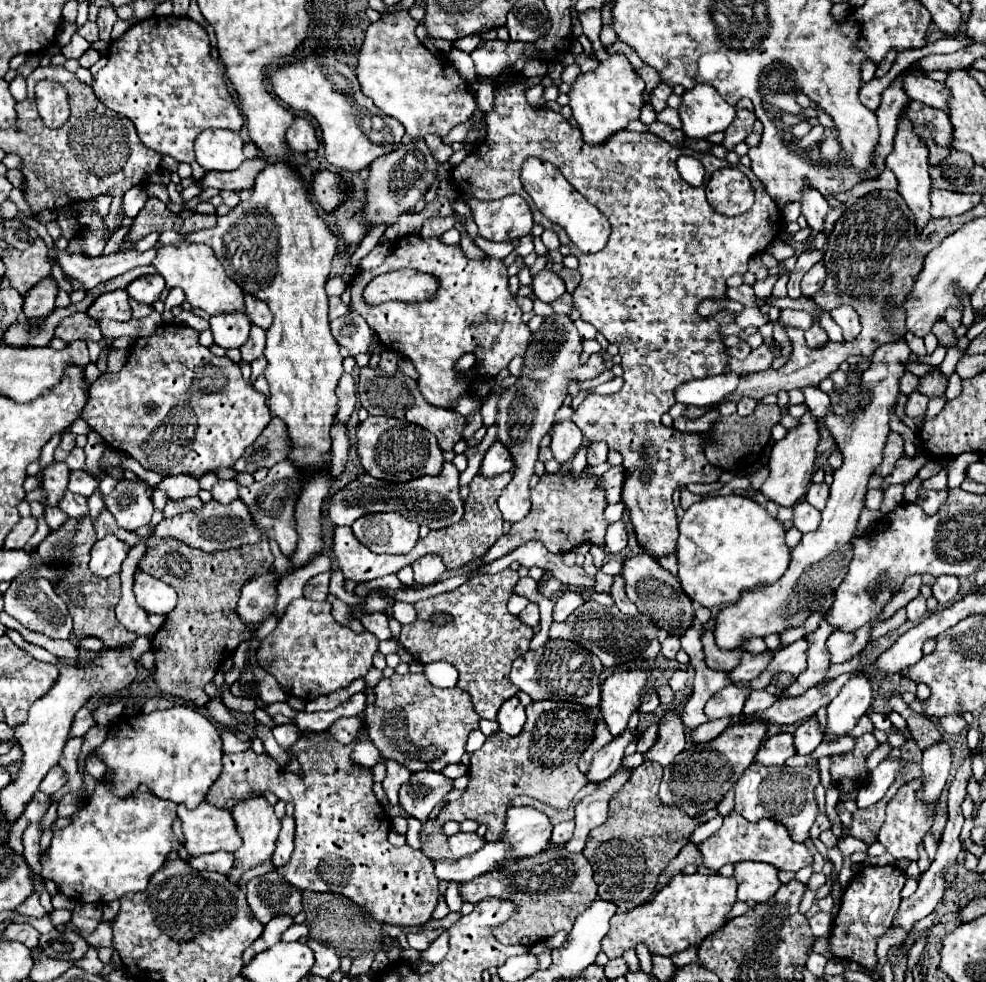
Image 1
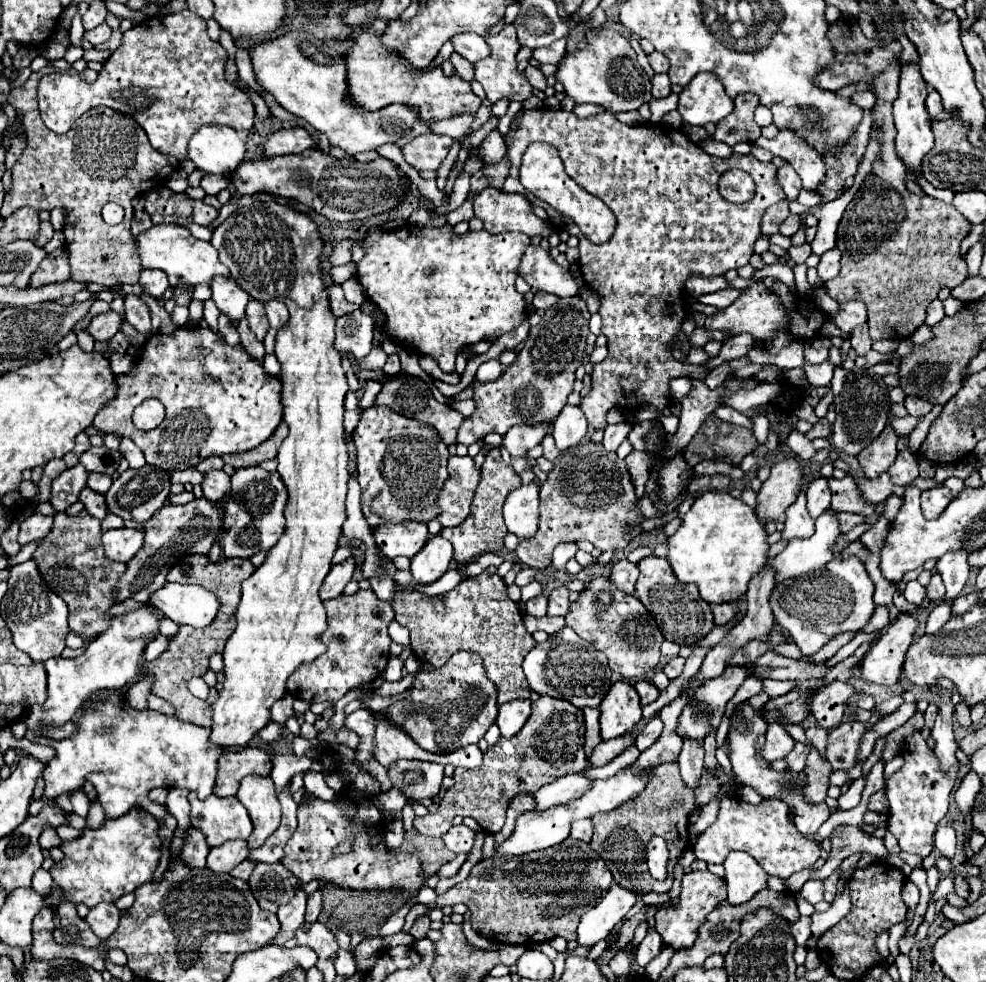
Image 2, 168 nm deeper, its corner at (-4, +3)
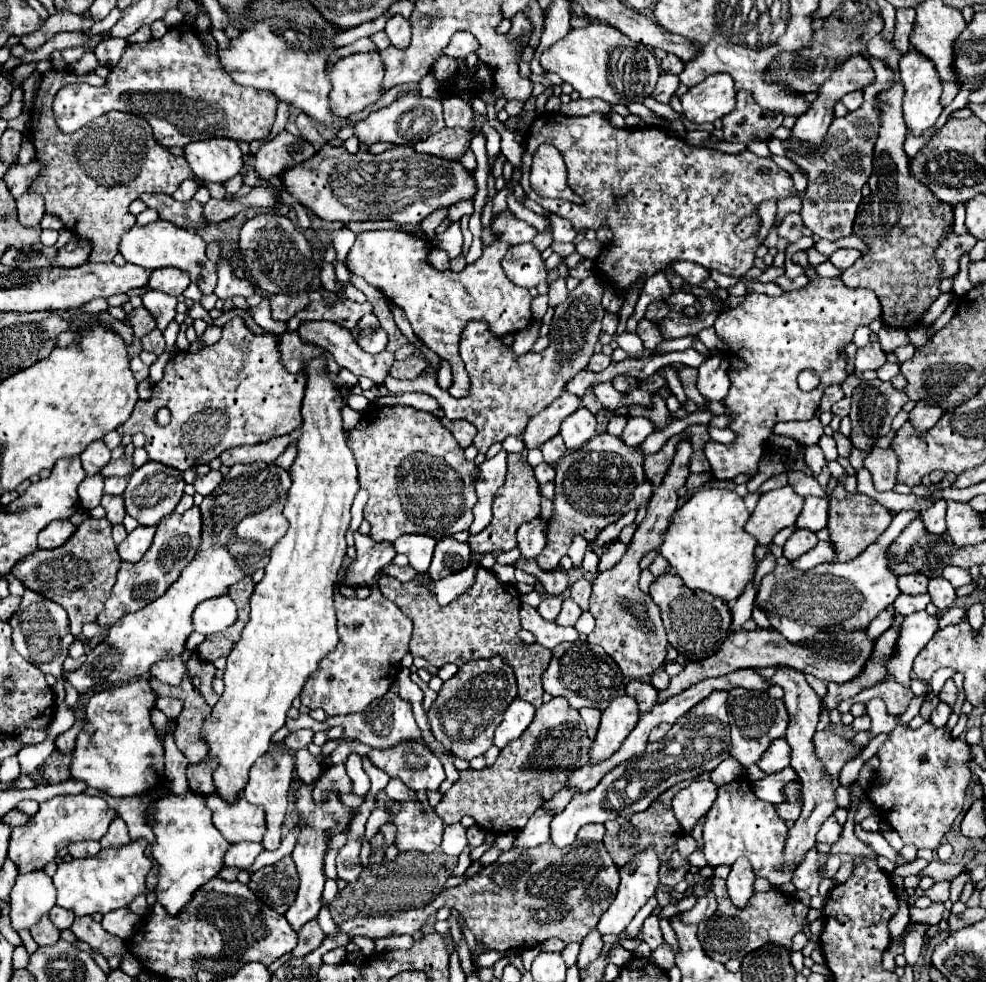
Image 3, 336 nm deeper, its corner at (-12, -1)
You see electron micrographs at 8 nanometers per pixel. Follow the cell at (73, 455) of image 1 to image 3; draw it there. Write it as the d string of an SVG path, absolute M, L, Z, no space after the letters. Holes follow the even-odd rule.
M121 457L121 459L111 459L105 467L101 467L103 477L113 477L113 475L129 475L133 471L133 461L131 457Z

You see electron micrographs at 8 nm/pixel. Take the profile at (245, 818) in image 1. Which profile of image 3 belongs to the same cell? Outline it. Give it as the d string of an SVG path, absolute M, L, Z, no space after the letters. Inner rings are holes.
M281 745L269 749L269 753L265 753L263 757L259 757L255 761L255 765L249 771L249 781L245 785L243 797L253 803L253 805L261 805L265 809L265 819L267 819L267 831L265 837L261 841L263 849L267 851L275 851L281 845L281 825L283 819L287 815L287 805L289 805L289 787L293 781L293 773L295 773L295 759L289 753L289 749L283 749Z

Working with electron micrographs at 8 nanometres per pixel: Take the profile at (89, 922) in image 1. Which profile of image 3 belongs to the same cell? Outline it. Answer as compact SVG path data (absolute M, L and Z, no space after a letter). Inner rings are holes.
M123 907L123 909L115 909L115 911L105 913L101 925L105 931L109 931L117 937L133 937L137 921L141 921L141 919Z

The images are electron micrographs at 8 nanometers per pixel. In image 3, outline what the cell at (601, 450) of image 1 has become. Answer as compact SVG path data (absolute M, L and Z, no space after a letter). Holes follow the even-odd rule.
M629 417L621 439L625 439L625 443L629 447L637 447L653 431L655 431L655 427L653 427L653 423L649 419L645 419L645 417Z

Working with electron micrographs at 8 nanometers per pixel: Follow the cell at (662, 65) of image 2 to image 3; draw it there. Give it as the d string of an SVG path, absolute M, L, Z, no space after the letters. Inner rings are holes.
M667 55L665 59L661 59L661 69L665 73L673 73L673 75L679 75L683 71L683 61L677 59L675 55Z

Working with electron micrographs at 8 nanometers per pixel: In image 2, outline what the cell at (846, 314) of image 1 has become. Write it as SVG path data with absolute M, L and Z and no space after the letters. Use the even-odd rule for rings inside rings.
M865 323L861 325L861 327L855 327L853 329L853 333L851 333L851 347L855 349L855 353L859 355L859 357L863 357L863 355L867 355L869 351L871 351L871 337L869 337L869 331L867 331L867 327L865 327Z

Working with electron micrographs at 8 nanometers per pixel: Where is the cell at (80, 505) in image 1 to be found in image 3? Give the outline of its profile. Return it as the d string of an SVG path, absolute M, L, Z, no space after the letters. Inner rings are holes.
M103 495L101 499L101 505L105 507L107 511L107 521L109 523L121 523L123 517L125 517L125 507L123 507L123 499L117 497L117 495Z

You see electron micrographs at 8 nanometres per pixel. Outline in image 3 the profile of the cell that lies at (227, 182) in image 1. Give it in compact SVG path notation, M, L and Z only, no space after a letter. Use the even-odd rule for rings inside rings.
M325 145L305 163L299 163L297 167L283 171L279 179L281 183L285 183L285 193L289 197L297 199L303 207L313 211L317 217L339 221L343 225L351 221L369 221L369 219L393 219L399 223L417 223L417 221L423 221L427 215L431 215L439 207L453 205L461 199L473 199L477 191L473 175L465 171L459 161L445 161L433 155L423 155L409 145L389 149L381 155L371 155L365 151L363 155L361 153L351 155L343 147Z

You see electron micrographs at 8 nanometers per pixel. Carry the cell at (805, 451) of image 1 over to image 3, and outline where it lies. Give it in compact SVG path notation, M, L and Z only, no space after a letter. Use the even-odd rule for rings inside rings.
M789 483L781 489L771 489L759 497L745 531L749 531L761 545L769 545L775 533L795 525L801 507L803 497L797 495Z

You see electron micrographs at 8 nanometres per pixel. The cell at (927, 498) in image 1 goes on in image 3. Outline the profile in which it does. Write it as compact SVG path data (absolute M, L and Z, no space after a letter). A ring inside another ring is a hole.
M941 499L941 501L935 501L929 509L919 513L919 517L923 519L927 531L931 531L935 535L943 535L947 531L947 527L945 527L945 511L947 511L947 503Z

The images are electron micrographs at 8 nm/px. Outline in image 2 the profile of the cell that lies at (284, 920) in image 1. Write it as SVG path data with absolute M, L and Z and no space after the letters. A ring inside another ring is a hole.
M299 883L295 887L295 895L289 899L289 903L279 907L279 911L277 911L277 917L281 921L281 935L273 943L283 945L295 937L295 931L305 921L305 899L307 899L307 895Z

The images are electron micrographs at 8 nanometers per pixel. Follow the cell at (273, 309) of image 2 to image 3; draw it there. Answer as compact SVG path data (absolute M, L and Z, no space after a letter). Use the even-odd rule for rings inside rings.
M303 321L303 323L299 325L297 333L299 333L301 339L305 339L307 343L319 345L319 347L323 347L325 351L329 351L329 353L333 355L333 359L335 359L341 367L349 369L349 371L355 373L357 377L359 377L359 375L365 375L365 377L373 379L375 385L381 385L381 383L383 383L383 379L387 377L389 367L391 367L391 363L393 363L393 359L395 359L393 353L389 353L389 351L383 351L383 353L377 353L377 355L365 353L361 347L357 347L357 343L355 343L351 331L345 329L345 327L339 327L337 323L329 323L329 321Z

